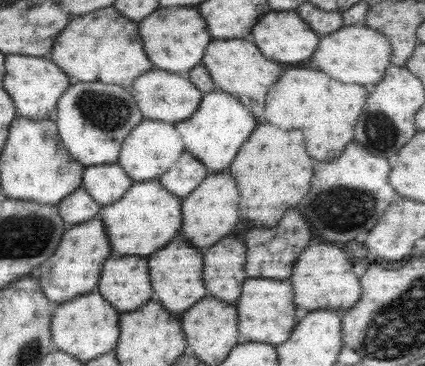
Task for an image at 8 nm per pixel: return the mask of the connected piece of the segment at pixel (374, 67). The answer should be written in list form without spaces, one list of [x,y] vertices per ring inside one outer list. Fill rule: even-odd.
[[[346,25],[340,30],[320,37],[318,48],[314,51],[314,54],[310,58],[310,64],[312,68],[320,69],[328,76],[332,76],[334,80],[340,80],[344,84],[359,84],[368,88],[368,92],[372,88],[376,88],[376,85],[383,79],[387,68],[391,66],[391,50],[392,45],[387,36],[384,36],[376,29],[368,28],[366,25]]]

